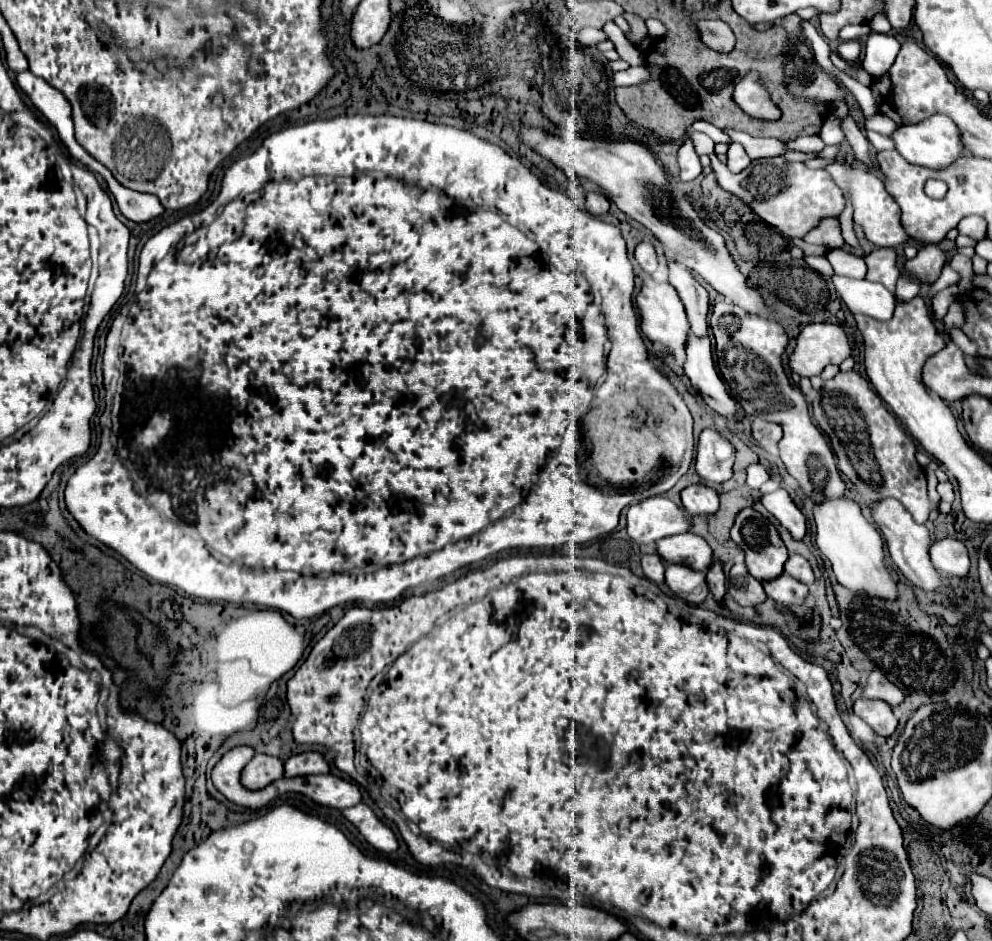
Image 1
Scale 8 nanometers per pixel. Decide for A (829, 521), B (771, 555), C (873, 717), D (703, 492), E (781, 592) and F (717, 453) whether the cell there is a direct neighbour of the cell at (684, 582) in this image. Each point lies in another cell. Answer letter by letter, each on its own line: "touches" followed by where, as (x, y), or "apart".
A: apart
B: apart
C: apart
D: apart
E: apart
F: apart

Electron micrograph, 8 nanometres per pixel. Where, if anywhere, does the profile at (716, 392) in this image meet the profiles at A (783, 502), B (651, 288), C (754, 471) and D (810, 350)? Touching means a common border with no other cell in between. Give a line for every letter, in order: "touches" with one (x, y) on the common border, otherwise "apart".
A: apart
B: touches (685, 349)
C: apart
D: apart

